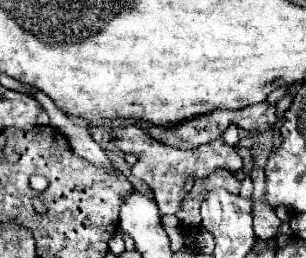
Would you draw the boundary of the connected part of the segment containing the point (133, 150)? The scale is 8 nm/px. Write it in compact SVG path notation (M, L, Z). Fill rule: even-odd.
M136 124L114 126L110 130L110 136L112 136L112 142L122 152L128 152L128 154L138 157L138 161L132 166L132 174L140 180L144 180L152 188L160 214L174 214L196 178L208 176L216 168L224 168L228 172L236 172L242 168L242 158L234 152L232 146L228 146L222 140L222 136L218 136L216 140L212 140L208 144L192 148L192 150L180 150L180 148L166 146L166 144L154 140L146 128L140 128Z

